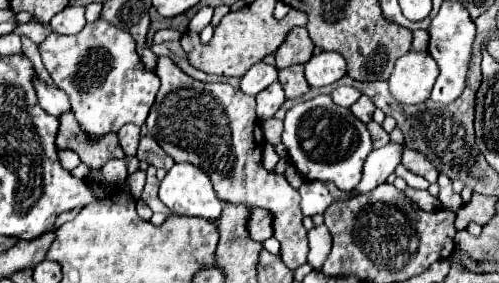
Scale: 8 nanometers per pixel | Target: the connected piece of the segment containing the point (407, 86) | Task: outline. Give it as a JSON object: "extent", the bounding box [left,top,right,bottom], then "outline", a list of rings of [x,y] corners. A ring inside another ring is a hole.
{"extent":[387,52,439,104],"outline":[[[409,52],[395,62],[395,70],[387,82],[395,100],[403,104],[421,104],[429,98],[437,76],[439,68],[427,52]]]}

